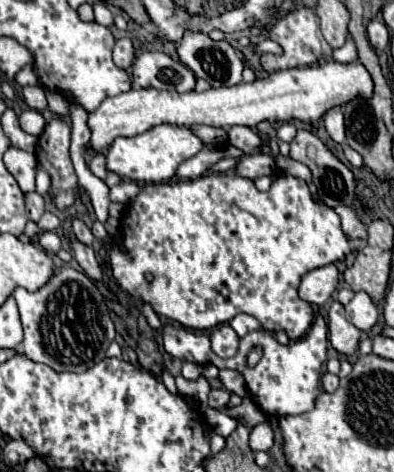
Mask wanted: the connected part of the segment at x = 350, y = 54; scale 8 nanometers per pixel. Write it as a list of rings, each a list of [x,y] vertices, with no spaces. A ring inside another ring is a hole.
[[[349,37],[349,39],[347,39],[347,43],[345,43],[341,49],[335,49],[333,59],[335,59],[335,61],[343,61],[343,63],[347,63],[347,61],[355,61],[355,59],[357,59],[355,39],[353,39],[353,37]]]

